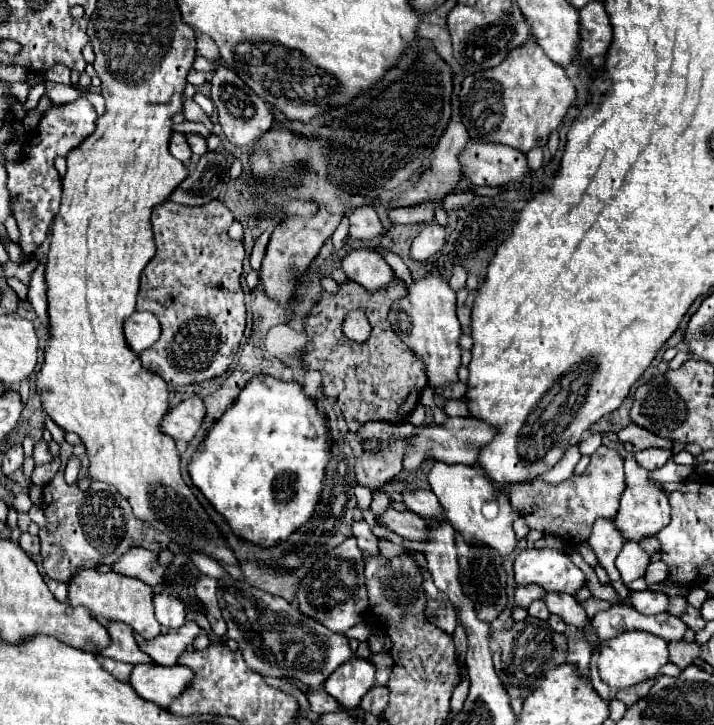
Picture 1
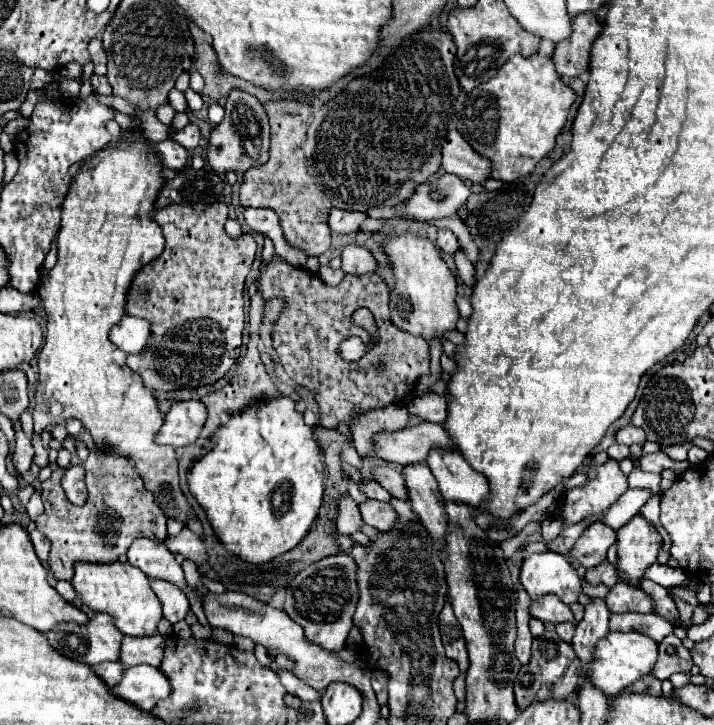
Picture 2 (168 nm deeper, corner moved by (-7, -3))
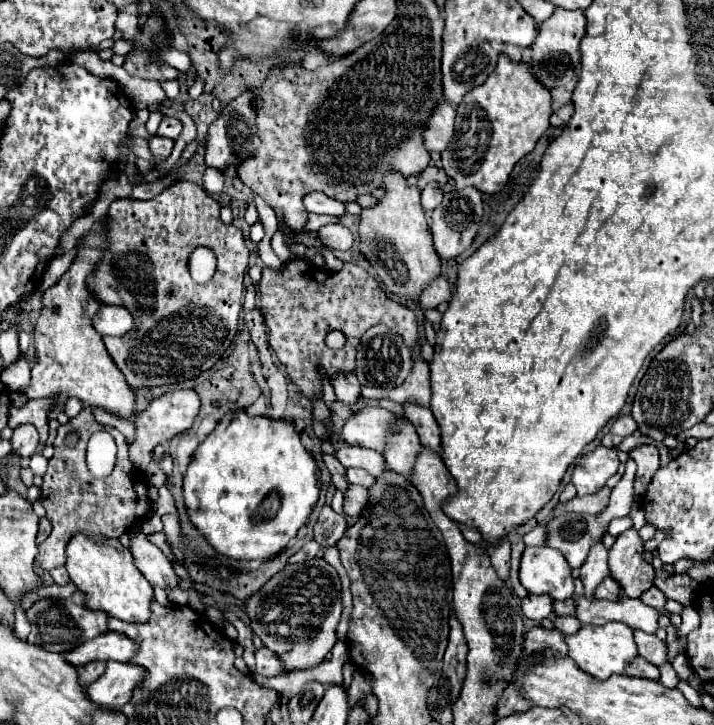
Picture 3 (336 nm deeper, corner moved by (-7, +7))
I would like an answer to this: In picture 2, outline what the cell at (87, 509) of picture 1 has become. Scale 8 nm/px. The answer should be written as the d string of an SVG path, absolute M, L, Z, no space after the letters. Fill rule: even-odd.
M81 430L77 436L69 436L63 446L71 450L73 464L77 464L75 456L75 440L81 440L89 446L91 454L81 466L87 472L87 488L89 498L83 506L73 506L61 488L61 476L63 470L53 470L51 478L41 482L43 488L43 514L35 520L37 528L47 536L51 542L49 552L49 568L57 580L71 580L73 576L73 564L83 562L117 562L121 554L127 552L133 540L137 538L153 538L157 542L163 542L167 538L167 518L163 510L155 504L155 498L149 490L145 490L143 480L135 472L135 466L129 464L125 458L115 456L103 456L97 448L95 440L87 430ZM99 464L107 464L107 472L99 472Z

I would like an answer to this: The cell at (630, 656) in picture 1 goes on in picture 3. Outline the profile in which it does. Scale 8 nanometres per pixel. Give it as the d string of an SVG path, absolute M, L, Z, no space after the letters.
M609 622L605 626L581 626L577 634L565 636L565 642L569 646L569 656L575 660L575 664L583 672L589 672L591 676L601 680L609 678L611 674L623 674L623 670L639 654L633 630L623 622Z

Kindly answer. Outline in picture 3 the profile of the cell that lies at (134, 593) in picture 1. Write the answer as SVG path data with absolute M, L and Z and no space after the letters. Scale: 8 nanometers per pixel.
M75 534L67 544L67 564L65 564L73 584L87 594L87 606L91 610L103 610L105 614L125 620L125 622L147 622L151 618L151 602L153 602L153 588L145 580L145 576L135 568L133 554L129 548L123 548L119 540L111 540L111 544L105 538Z

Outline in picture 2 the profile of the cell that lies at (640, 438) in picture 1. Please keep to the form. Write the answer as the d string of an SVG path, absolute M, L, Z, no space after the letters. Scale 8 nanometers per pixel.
M629 424L629 426L625 426L625 428L621 428L617 432L617 442L619 444L627 444L627 446L631 446L631 444L643 446L645 444L645 436L643 436L641 428L635 428L633 424Z

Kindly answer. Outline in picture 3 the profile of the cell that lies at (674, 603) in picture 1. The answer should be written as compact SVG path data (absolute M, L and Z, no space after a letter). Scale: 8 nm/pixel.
M657 586L649 588L647 592L643 592L643 594L641 594L641 600L643 600L645 604L657 608L661 614L665 614L665 602L667 602L667 598L665 598L665 594L663 594L661 590L657 590Z

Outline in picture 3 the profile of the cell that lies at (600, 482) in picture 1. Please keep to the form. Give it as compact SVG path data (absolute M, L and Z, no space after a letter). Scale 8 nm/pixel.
M597 446L593 452L579 456L573 468L571 482L577 488L577 496L599 492L605 482L617 474L619 458L613 448Z

